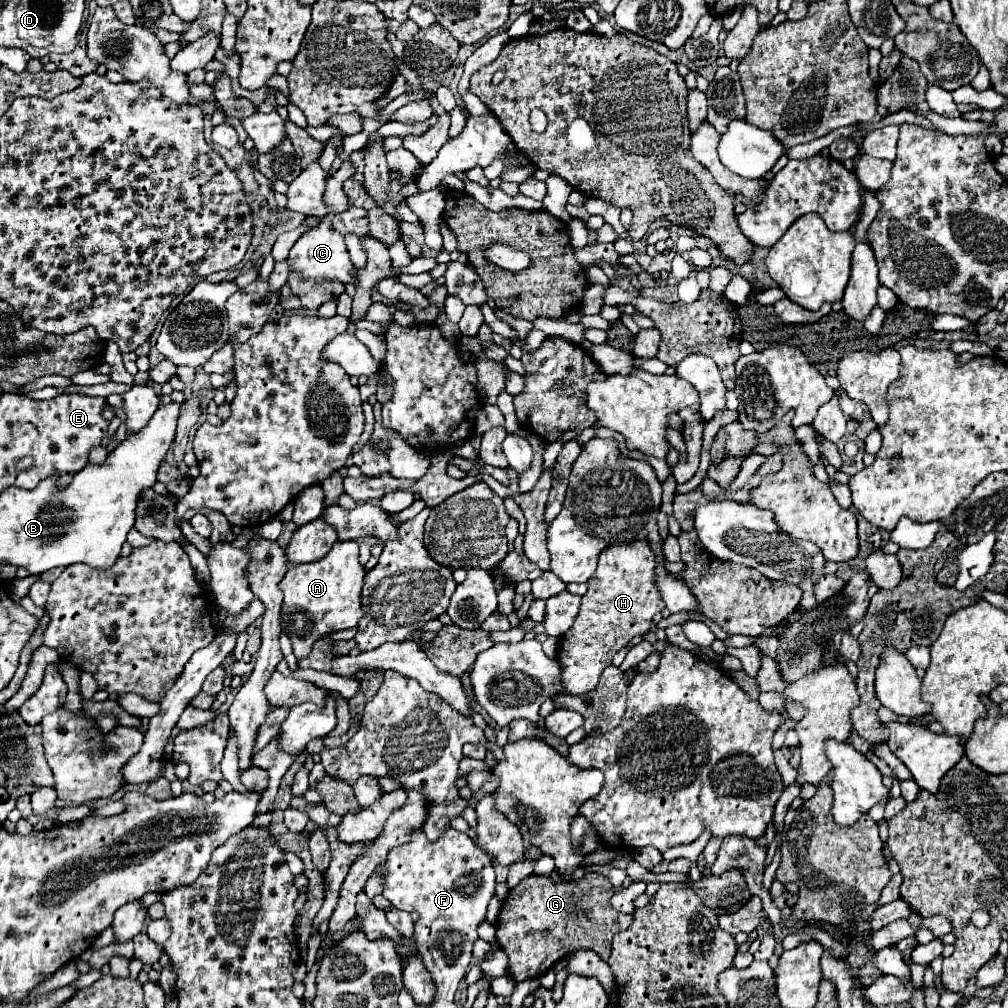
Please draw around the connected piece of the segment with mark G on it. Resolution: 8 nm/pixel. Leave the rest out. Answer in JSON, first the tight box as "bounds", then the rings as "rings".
{"bounds":[496,872,632,982],"rings":[[[596,872],[584,874],[580,880],[572,880],[572,882],[554,882],[550,876],[538,876],[538,874],[524,878],[506,896],[506,902],[500,910],[496,924],[498,944],[508,956],[508,976],[514,978],[516,982],[538,978],[554,962],[566,958],[576,950],[594,950],[602,960],[608,960],[612,936],[620,930],[626,930],[632,924],[632,914],[622,914],[610,906],[612,896],[614,896],[614,886],[606,876]]]}

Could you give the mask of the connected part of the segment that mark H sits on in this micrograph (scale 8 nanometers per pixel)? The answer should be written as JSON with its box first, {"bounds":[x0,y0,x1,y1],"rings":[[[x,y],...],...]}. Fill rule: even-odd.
{"bounds":[558,540,664,694],"rings":[[[634,540],[628,544],[616,544],[602,550],[598,568],[594,576],[588,580],[590,590],[582,596],[580,614],[574,620],[574,626],[560,638],[560,650],[558,650],[558,662],[562,666],[562,684],[564,694],[586,694],[596,688],[600,674],[604,668],[612,662],[612,656],[622,650],[634,636],[642,636],[652,626],[652,616],[656,612],[662,612],[664,600],[660,598],[660,592],[656,590],[656,556],[648,542]]]}

